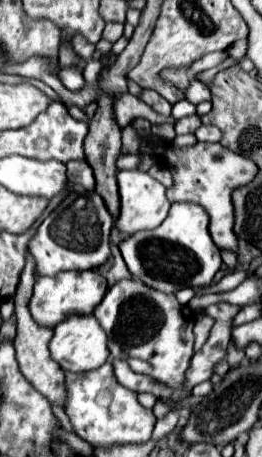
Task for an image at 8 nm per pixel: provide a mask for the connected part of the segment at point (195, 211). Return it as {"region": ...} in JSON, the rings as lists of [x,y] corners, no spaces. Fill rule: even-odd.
{"region":[[[173,203],[167,219],[149,231],[129,235],[119,243],[119,251],[127,263],[127,269],[139,281],[159,289],[163,293],[175,293],[183,287],[207,287],[221,267],[219,247],[211,241],[207,229],[207,213],[195,203]]]}

